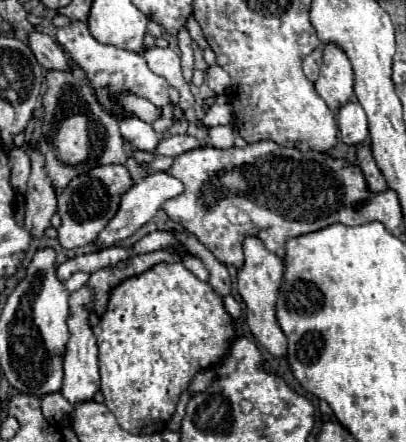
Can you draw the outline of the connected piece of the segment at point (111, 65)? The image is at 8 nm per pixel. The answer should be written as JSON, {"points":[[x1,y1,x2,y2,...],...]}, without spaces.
{"points":[[73,21,71,25,67,27,61,27,57,29,57,43,63,47,63,51,75,61,75,65,79,69,85,71,91,87,95,89,95,95,97,95,97,101,101,103,101,107,109,113,109,115,131,115,121,103,121,95,125,93,133,93,141,99,147,99,151,101,155,107,163,109,165,105,169,105,169,83,155,75,141,53,133,53,133,51,125,51,125,49,119,49,119,47,113,47,113,45,103,45,99,43,91,33,89,33,89,27,87,23,83,21]]}

